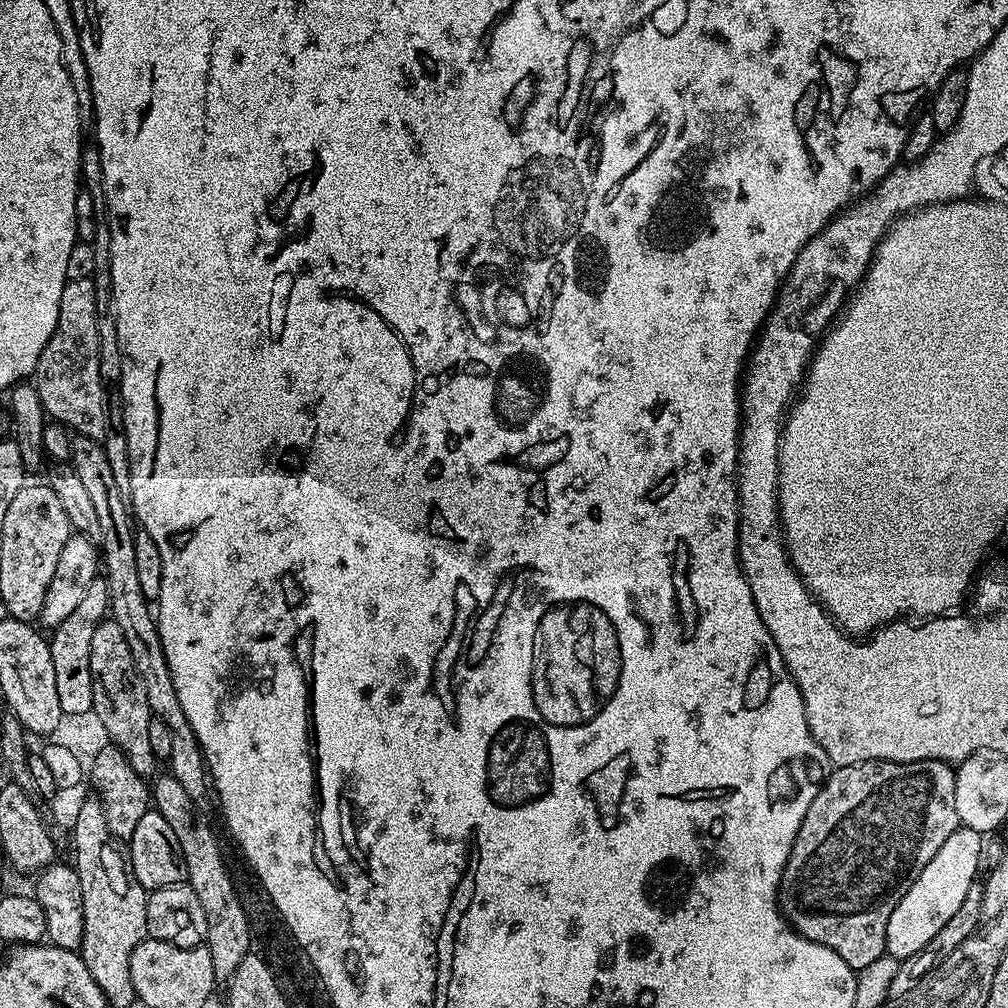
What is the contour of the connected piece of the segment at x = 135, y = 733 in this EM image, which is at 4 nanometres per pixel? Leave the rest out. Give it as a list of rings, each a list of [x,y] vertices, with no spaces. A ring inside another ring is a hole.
[[[105,618],[94,630],[94,639],[90,641],[90,666],[94,686],[95,711],[106,726],[106,733],[111,743],[134,766],[139,776],[152,778],[157,775],[158,761],[154,750],[150,750],[150,722],[153,720],[150,702],[146,702],[146,686],[142,686],[142,678],[138,678],[138,670],[134,670],[134,657],[130,655],[130,646],[126,646],[126,637],[118,622]]]

